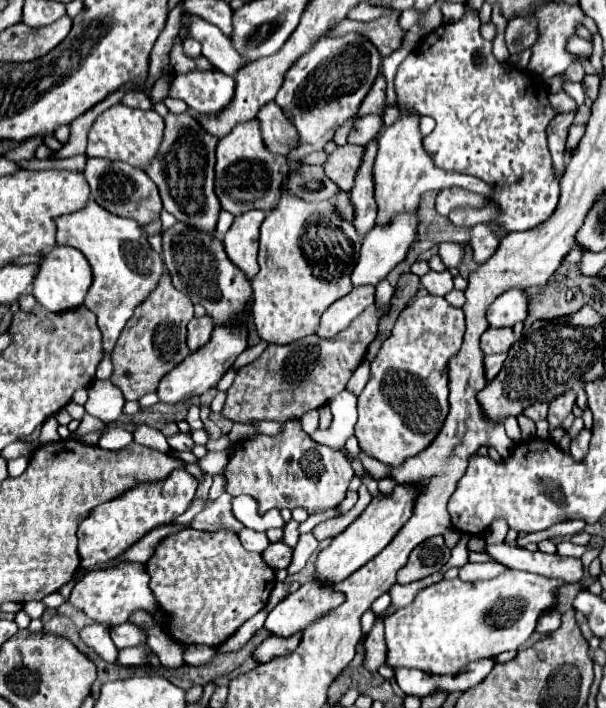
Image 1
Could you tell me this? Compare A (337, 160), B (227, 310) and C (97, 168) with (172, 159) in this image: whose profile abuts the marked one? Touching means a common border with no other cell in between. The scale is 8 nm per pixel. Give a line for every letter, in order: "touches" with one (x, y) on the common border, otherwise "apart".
A: apart
B: touches (195, 227)
C: touches (156, 186)

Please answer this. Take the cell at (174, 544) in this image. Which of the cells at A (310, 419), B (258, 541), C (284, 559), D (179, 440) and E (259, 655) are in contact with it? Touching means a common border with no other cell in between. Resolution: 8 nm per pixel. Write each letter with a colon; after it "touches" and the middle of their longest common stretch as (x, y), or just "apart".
A: apart
B: touches (244, 547)
C: touches (266, 562)
D: apart
E: apart

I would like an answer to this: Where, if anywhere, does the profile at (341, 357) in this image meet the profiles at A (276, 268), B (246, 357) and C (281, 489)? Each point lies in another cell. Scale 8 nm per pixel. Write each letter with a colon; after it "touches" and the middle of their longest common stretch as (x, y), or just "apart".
A: touches (291, 342)
B: touches (254, 359)
C: touches (291, 420)

